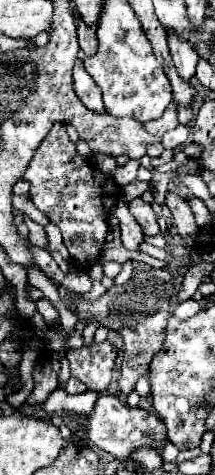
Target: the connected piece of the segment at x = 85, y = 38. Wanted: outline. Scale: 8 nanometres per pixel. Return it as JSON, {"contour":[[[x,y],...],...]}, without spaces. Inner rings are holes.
{"contour":[[[79,22],[77,34],[79,34],[81,50],[87,56],[93,56],[97,52],[97,26],[85,26],[85,22]]]}

